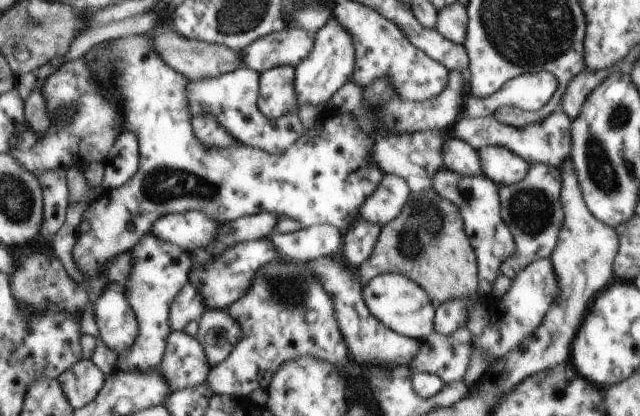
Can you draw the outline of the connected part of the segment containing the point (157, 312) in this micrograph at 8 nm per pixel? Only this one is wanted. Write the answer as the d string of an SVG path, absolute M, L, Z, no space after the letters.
M147 232L130 249L130 254L132 255L131 269L126 283L125 295L135 309L140 333L139 339L133 347L116 359L113 372L143 372L148 374L160 368L163 361L168 335L172 332L168 320L170 305L181 288L189 283L188 275L193 267L192 253L171 242L156 238L156 235L151 232Z

